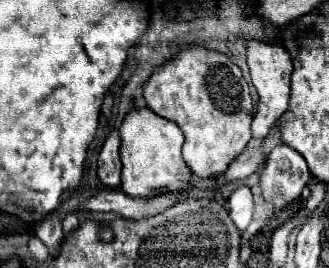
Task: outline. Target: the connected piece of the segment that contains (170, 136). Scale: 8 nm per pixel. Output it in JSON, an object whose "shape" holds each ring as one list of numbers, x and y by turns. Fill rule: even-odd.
{"shape":[[148,107,134,109,126,115,120,127,120,139,122,139,122,145,120,145,122,185,120,187,128,197,152,199,162,193,182,191,184,187,190,187,194,183,192,171,182,159,184,133,176,123,162,119],[180,175,184,177,184,181,180,181]]}

